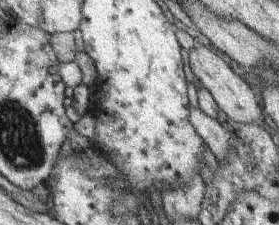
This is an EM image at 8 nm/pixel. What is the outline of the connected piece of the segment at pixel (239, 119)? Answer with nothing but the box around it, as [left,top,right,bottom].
[188,42,262,123]

